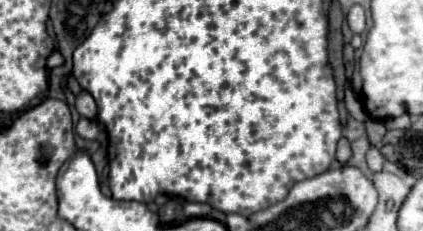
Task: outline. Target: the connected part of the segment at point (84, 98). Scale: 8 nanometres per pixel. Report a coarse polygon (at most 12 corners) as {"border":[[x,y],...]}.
{"border":[[87,90],[77,96],[75,108],[89,120],[97,118],[97,104]]}

